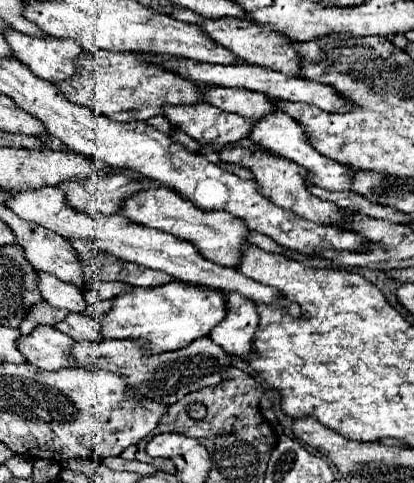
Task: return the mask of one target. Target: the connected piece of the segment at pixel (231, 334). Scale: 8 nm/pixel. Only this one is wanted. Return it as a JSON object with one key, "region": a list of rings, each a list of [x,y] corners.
{"region":[[[227,293],[227,305],[229,305],[227,319],[219,323],[219,327],[215,327],[215,331],[211,331],[209,337],[217,345],[221,345],[227,353],[251,361],[255,357],[253,335],[259,327],[257,305],[251,299],[235,293]]]}

